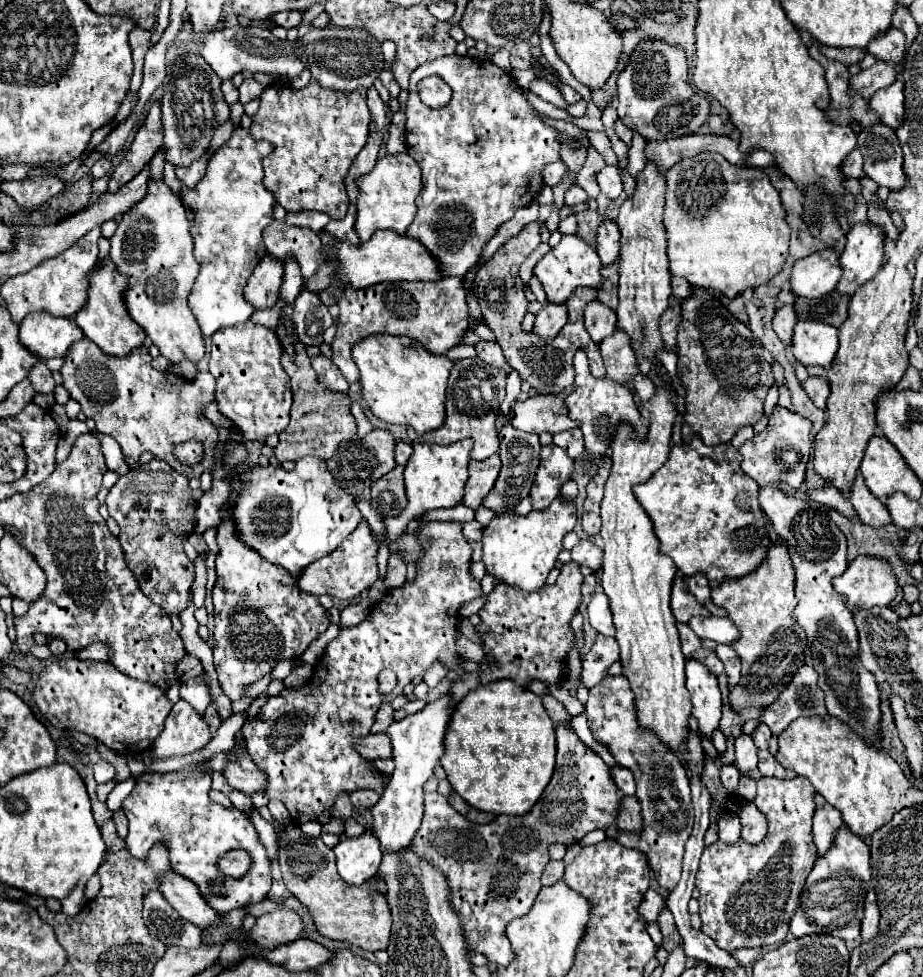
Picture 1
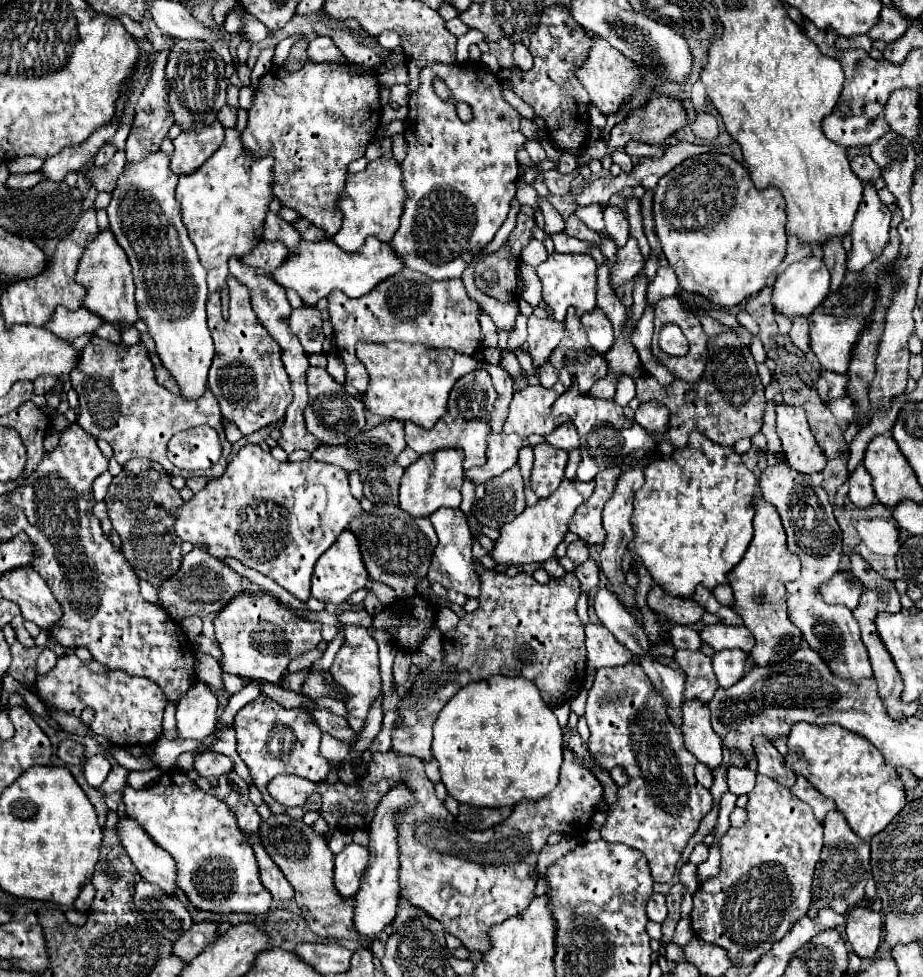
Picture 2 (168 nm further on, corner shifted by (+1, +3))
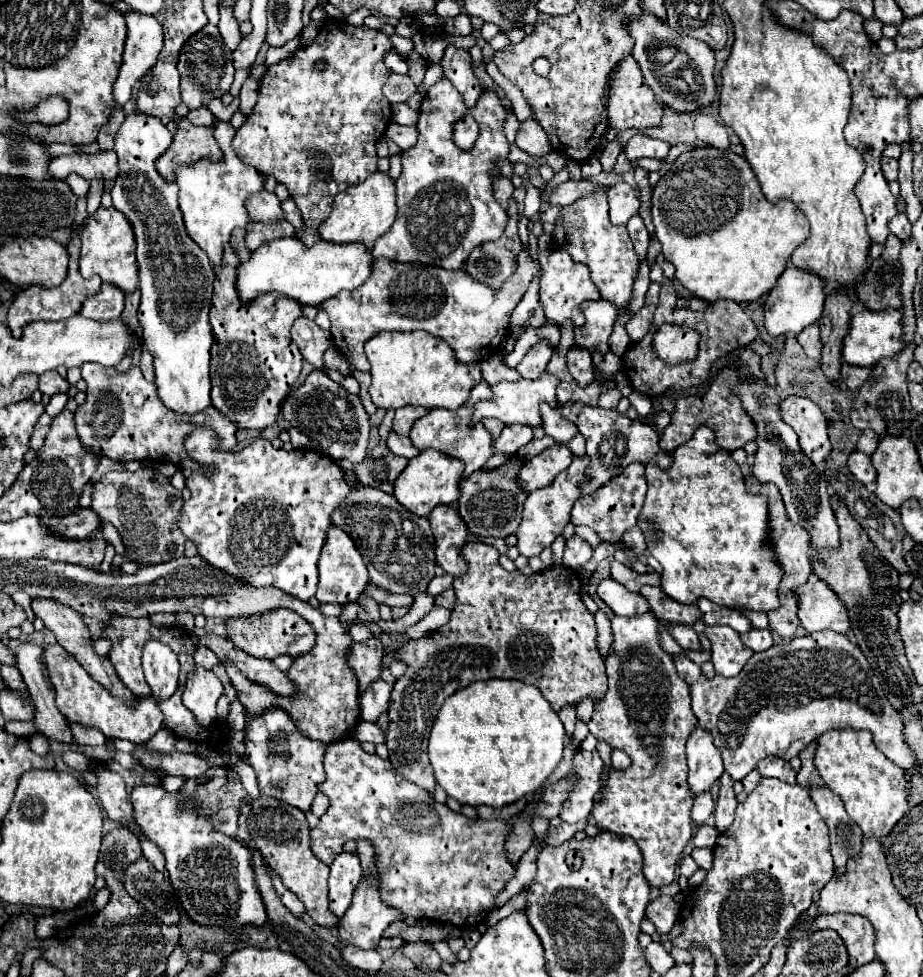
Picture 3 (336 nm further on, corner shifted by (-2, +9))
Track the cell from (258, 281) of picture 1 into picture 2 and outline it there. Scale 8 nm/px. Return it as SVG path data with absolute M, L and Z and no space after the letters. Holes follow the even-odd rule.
M260 241L256 245L256 249L252 249L248 255L244 255L242 263L248 263L250 267L258 267L270 275L276 267L282 265L286 255L288 255L288 249L284 247L284 243Z

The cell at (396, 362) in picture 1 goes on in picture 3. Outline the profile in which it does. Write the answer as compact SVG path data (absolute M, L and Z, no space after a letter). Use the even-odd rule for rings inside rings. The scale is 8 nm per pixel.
M383 331L383 333L377 333L375 337L371 337L367 341L365 353L371 363L371 377L373 377L373 383L369 387L369 395L371 395L371 401L381 409L399 409L405 405L421 405L427 409L443 407L449 411L457 411L469 399L471 387L481 381L481 367L477 361L475 363L457 361L453 349L443 339L437 339L437 337L423 333L423 331L411 331L411 333Z

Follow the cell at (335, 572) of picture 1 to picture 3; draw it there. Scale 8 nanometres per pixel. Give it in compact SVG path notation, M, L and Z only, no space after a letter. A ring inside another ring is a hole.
M333 525L327 535L329 537L323 545L323 553L319 559L319 589L317 589L315 597L321 603L351 603L351 601L359 599L361 591L369 583L365 561L363 561L361 553L355 549L355 543L351 541L351 537L347 533L343 533L343 529Z

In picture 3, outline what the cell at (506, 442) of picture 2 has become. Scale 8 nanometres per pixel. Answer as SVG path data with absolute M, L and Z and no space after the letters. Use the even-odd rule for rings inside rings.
M507 425L503 433L495 439L493 449L505 455L515 455L533 439L533 429L527 425Z

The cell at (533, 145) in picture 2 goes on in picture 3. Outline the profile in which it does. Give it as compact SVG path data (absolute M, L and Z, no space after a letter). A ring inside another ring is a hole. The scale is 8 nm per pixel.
M527 119L521 123L515 145L533 157L541 157L551 151L551 145L547 141L547 133L543 131L543 127L535 119Z

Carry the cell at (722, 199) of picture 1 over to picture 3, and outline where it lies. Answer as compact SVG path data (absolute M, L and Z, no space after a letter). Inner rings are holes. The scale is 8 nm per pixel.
M697 147L683 153L673 163L667 177L659 179L651 201L655 235L663 245L663 257L675 265L677 281L689 293L707 301L731 299L743 303L759 299L763 293L773 289L793 249L805 241L809 233L809 221L803 211L797 209L797 205L793 205L789 199L771 203L761 193L757 177L745 157L715 147Z

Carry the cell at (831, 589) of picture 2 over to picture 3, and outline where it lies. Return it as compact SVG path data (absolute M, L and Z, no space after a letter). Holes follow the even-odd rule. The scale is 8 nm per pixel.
M821 579L799 587L799 613L797 615L801 619L801 625L807 629L807 633L833 629L845 635L851 629L847 605Z

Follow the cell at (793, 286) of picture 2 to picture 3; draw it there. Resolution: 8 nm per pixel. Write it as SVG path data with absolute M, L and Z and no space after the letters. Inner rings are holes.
M789 265L779 275L775 287L769 291L767 301L763 303L765 329L773 337L799 335L807 325L819 321L819 317L823 313L823 301L825 301L825 283L823 283L823 279L813 271Z

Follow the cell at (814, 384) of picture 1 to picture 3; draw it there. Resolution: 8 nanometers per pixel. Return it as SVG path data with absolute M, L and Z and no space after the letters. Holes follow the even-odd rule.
M847 363L841 365L841 383L847 385L849 391L857 391L859 385L861 385L869 375L871 375L871 369L853 367L853 365L847 365Z

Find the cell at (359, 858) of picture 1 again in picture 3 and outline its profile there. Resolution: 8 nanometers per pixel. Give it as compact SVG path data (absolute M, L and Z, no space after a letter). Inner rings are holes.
M341 853L331 863L331 875L329 875L329 909L343 917L343 913L351 905L351 895L355 891L355 885L359 883L359 877L363 875L359 853Z

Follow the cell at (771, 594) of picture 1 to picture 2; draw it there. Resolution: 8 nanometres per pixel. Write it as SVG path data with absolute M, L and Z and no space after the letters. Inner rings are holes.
M766 501L756 503L756 517L754 517L754 539L744 553L740 565L728 573L730 587L734 591L734 611L742 617L744 625L756 637L756 645L750 651L752 665L770 665L784 661L792 651L800 647L802 633L800 629L788 619L786 609L786 587L784 581L792 581L792 571L800 569L800 561L796 553L790 553L786 547L786 533L780 523L780 515L776 507L768 505ZM764 595L764 601L758 597Z

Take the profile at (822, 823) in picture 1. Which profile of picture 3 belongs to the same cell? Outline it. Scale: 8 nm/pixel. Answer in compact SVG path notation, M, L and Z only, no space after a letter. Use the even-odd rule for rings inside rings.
M809 743L801 753L799 753L799 759L801 759L801 769L797 771L797 783L801 787L805 787L807 791L811 791L813 787L819 787L819 785L825 785L825 781L819 777L815 765L813 765L813 755L815 755L815 743Z

